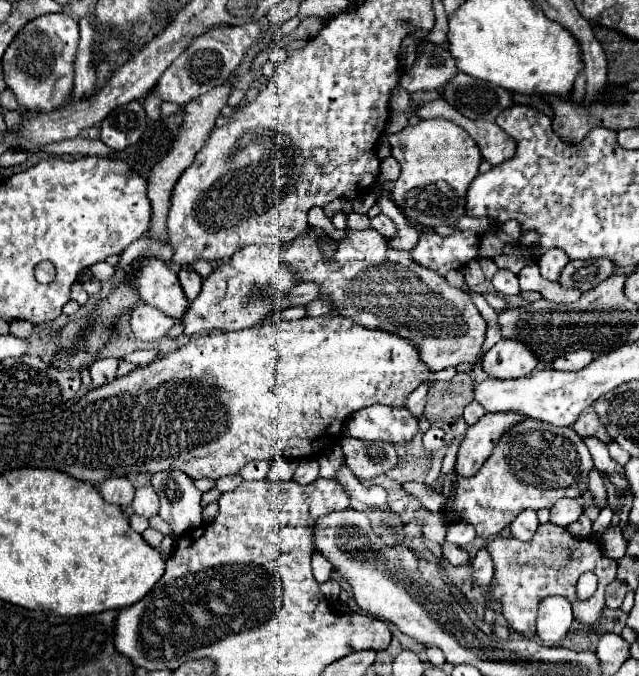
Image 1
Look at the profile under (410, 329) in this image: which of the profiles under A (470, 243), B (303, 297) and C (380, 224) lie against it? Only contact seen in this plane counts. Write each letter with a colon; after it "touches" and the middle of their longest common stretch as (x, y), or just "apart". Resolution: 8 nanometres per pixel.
A: touches (423, 266)
B: touches (315, 282)
C: touches (379, 233)

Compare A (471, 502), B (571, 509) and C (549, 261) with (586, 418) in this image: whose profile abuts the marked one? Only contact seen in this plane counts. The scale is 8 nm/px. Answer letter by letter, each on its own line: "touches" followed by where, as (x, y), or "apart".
A: touches (576, 433)
B: apart
C: apart

